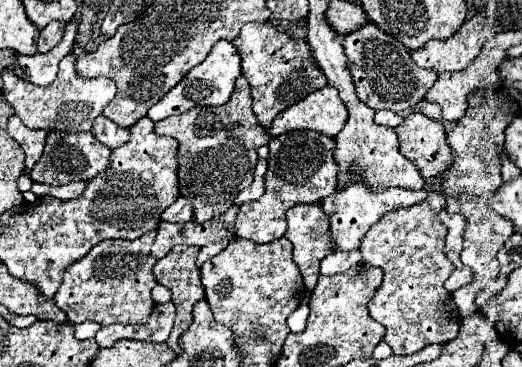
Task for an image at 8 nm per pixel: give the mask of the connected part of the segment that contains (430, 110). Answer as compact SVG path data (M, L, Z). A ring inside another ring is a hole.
M421 101L421 105L419 105L419 113L427 115L429 119L437 119L437 121L441 121L441 111L439 111L439 105L435 105L435 103Z

